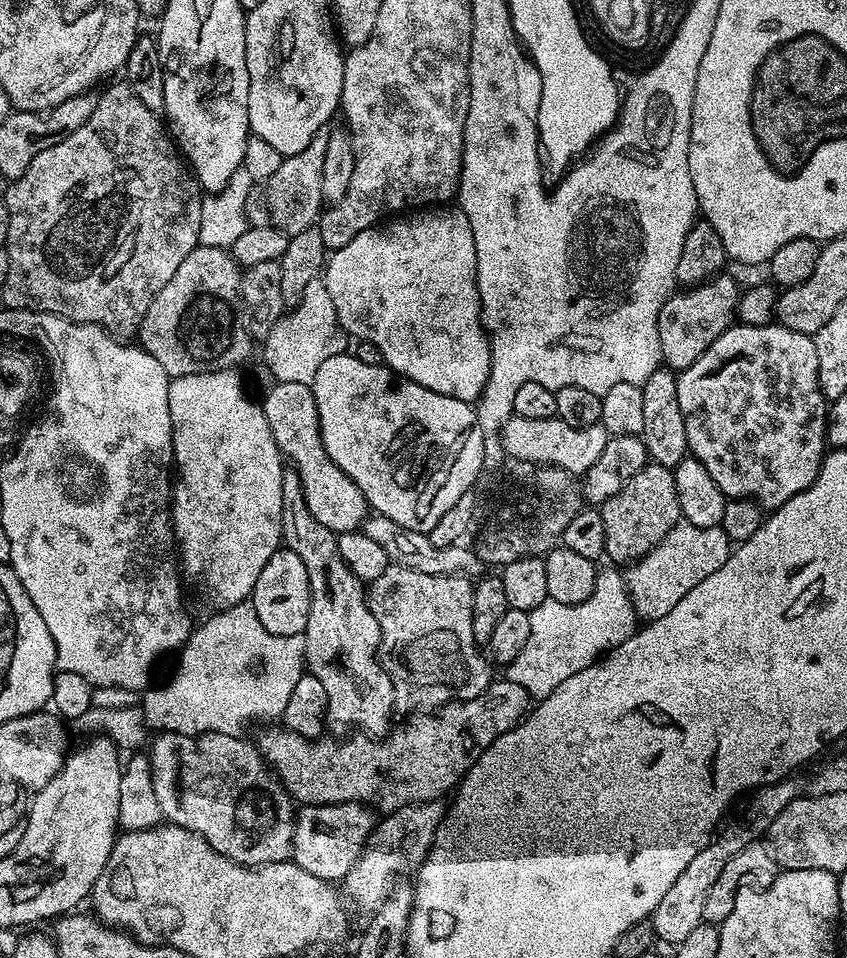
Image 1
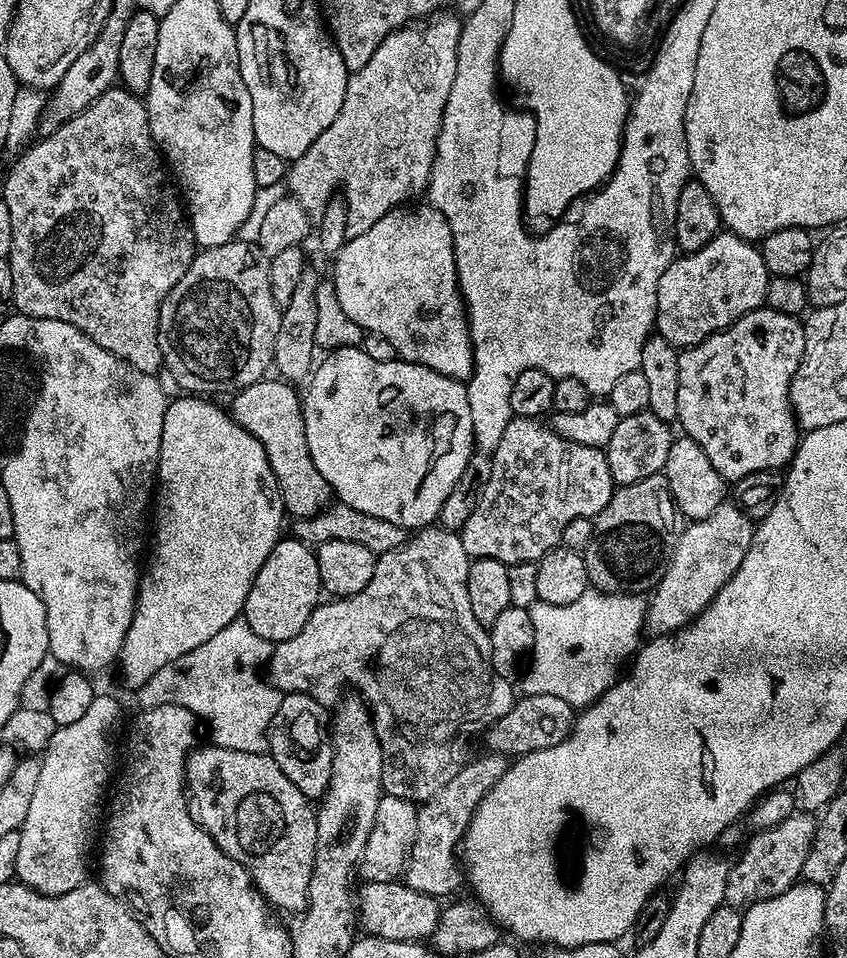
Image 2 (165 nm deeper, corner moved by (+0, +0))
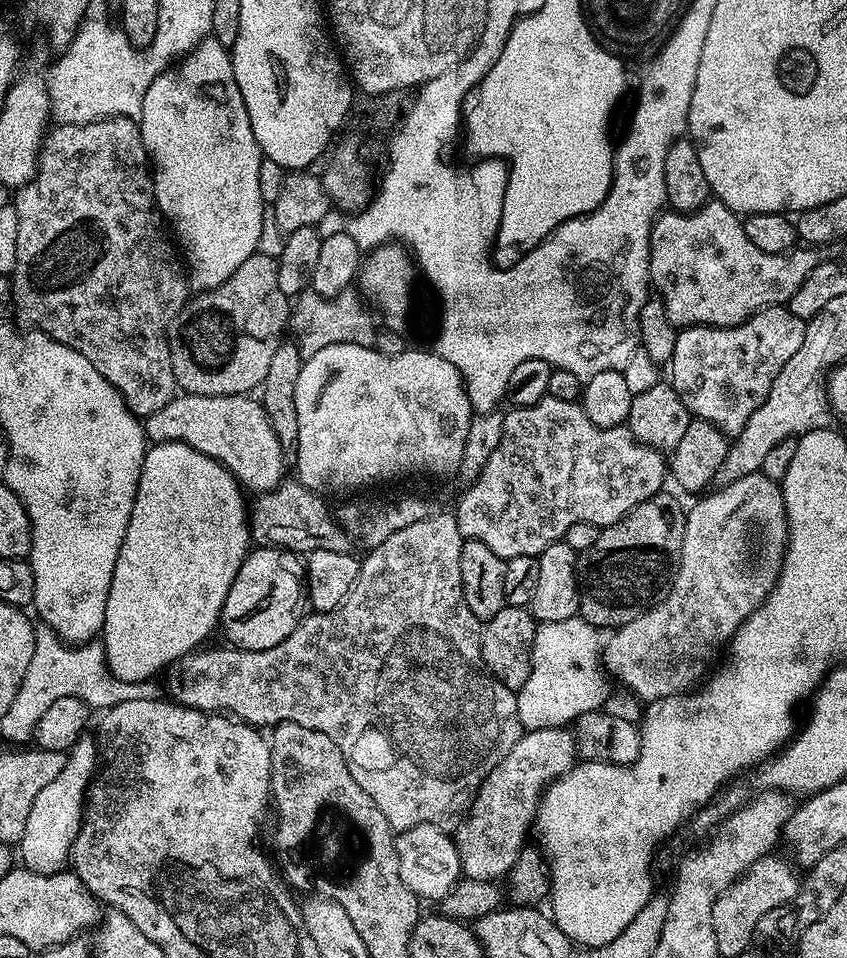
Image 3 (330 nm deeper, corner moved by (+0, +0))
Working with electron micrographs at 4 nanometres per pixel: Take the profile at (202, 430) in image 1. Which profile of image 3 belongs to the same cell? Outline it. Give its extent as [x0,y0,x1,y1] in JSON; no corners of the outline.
[102,441,253,683]

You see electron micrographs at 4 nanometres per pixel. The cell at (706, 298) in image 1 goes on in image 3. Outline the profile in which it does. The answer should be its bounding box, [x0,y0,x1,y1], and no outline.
[648,198,818,330]

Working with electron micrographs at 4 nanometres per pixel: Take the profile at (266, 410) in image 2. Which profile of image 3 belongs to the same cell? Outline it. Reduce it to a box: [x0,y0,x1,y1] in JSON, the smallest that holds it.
[143,392,286,493]

